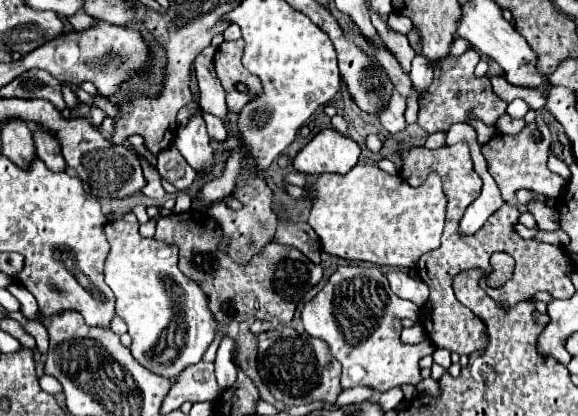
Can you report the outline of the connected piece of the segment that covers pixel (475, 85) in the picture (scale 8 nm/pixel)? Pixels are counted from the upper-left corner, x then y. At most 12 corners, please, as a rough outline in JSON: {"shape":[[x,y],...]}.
{"shape":[[469,48],[433,64],[417,124],[447,132],[471,116],[487,126],[507,104],[475,78]]}

